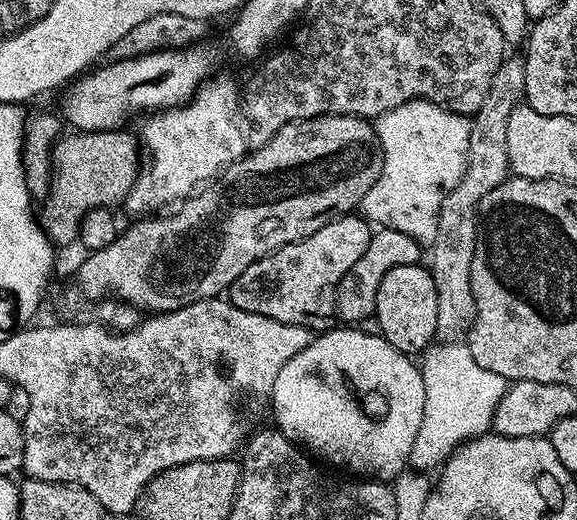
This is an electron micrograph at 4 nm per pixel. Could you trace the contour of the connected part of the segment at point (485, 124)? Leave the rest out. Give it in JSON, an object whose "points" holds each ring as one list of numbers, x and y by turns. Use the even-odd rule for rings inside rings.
{"points":[[504,59,503,65,493,78,485,102,481,102,479,109,470,117,471,134,465,174,445,198,439,211,437,238,430,249,432,252,429,267,437,286,437,336,443,342,462,337,475,321,471,267,475,244,479,241,479,203,481,198,485,198,485,194,489,194,489,190,501,186,501,182,508,178,511,163,505,150,505,133,509,127,509,114,513,114,513,110,520,103,524,82,522,59]]}

